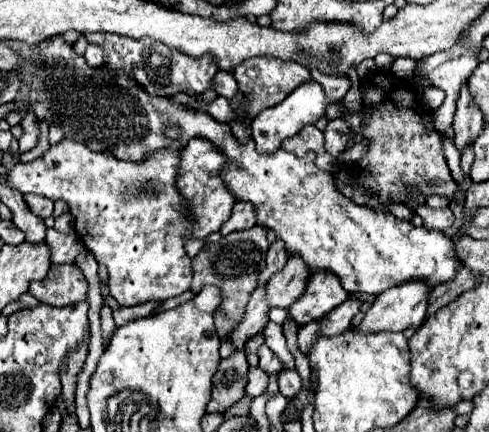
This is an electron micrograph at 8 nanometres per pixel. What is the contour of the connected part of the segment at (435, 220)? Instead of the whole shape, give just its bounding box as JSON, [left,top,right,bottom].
[415,204,455,232]

